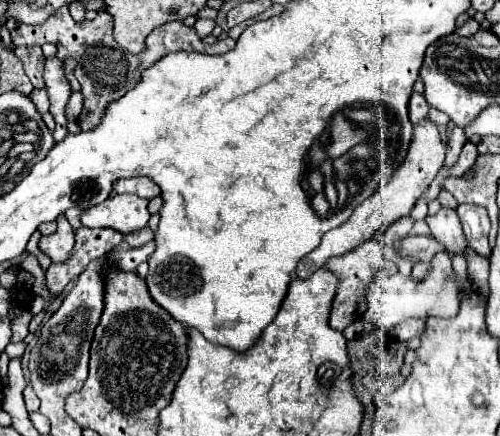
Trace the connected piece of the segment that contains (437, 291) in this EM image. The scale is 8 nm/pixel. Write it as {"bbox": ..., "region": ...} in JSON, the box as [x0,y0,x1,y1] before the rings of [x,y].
{"bbox":[363,252,459,330],"region":[[[439,252],[431,260],[431,276],[423,282],[415,282],[409,276],[375,276],[375,280],[369,284],[367,290],[367,312],[363,314],[363,320],[375,322],[381,330],[391,330],[395,324],[407,318],[425,318],[425,316],[441,316],[451,318],[459,310],[459,288],[449,280],[455,276],[451,268],[451,260],[447,252]]]}

